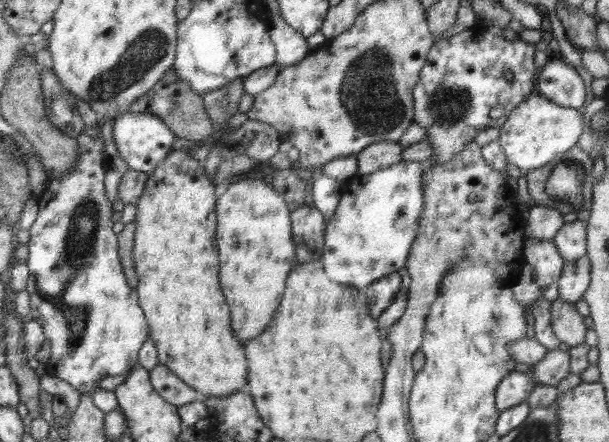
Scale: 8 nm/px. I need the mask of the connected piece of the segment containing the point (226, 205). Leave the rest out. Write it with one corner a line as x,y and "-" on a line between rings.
241,176
240,181
238,179
235,183
226,183
221,189
223,193
217,200
216,208
219,282
221,287
225,288
225,296
229,296
229,304
233,304
232,328
237,328
237,336
241,336
241,340
247,342
251,338
257,338
267,328
281,302
281,296
285,294
287,280
293,268
297,268
296,243
293,240
293,210
287,204
285,196
277,192
273,183
269,184
269,180

